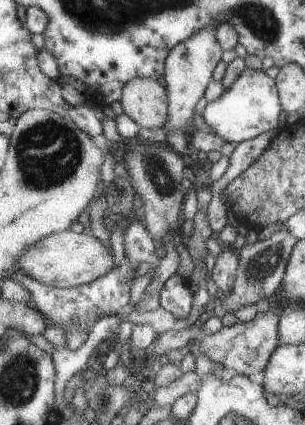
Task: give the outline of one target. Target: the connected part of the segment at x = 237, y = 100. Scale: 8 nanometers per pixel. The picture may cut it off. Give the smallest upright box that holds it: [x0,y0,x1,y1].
[204,68,284,144]

